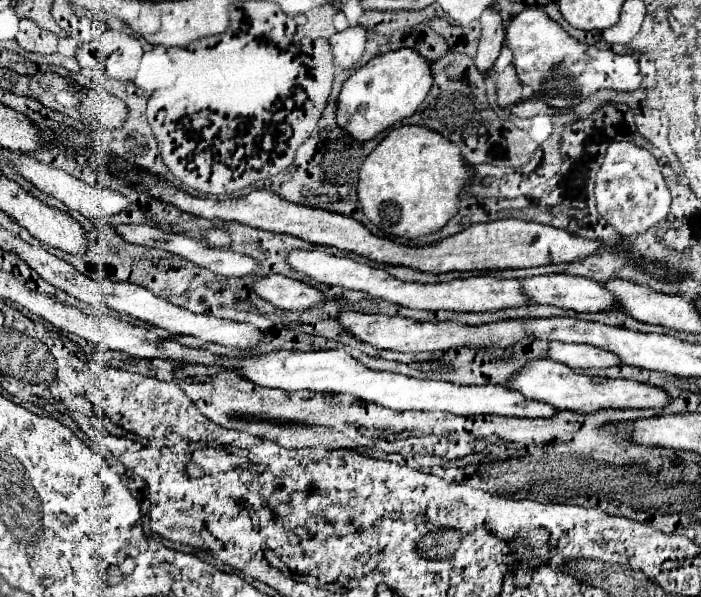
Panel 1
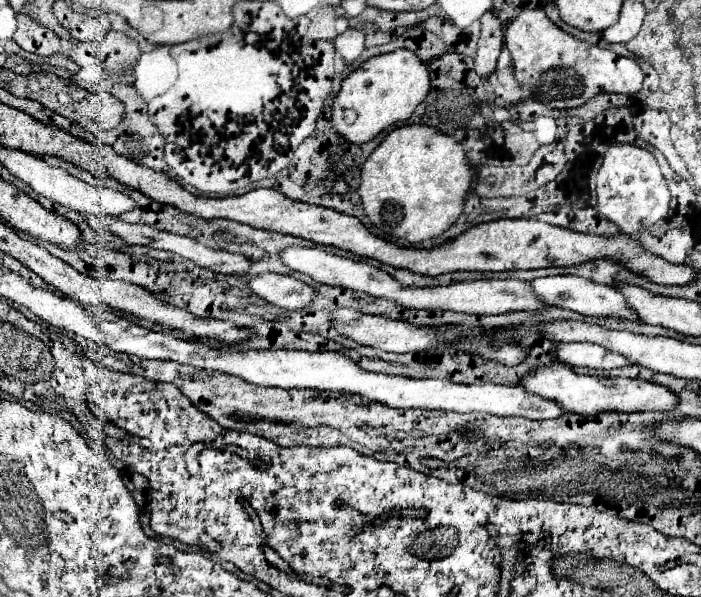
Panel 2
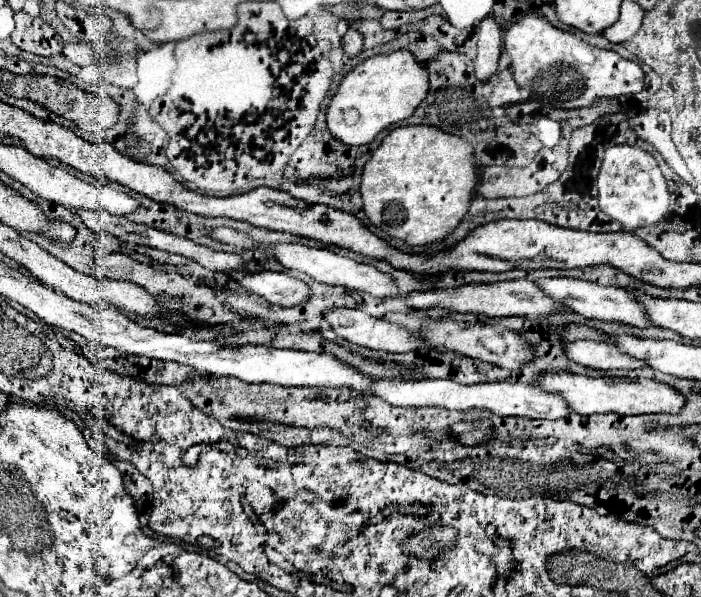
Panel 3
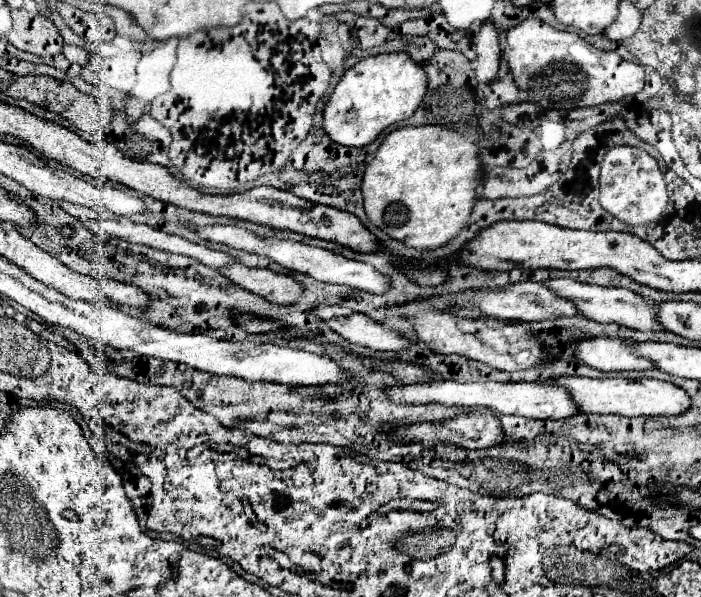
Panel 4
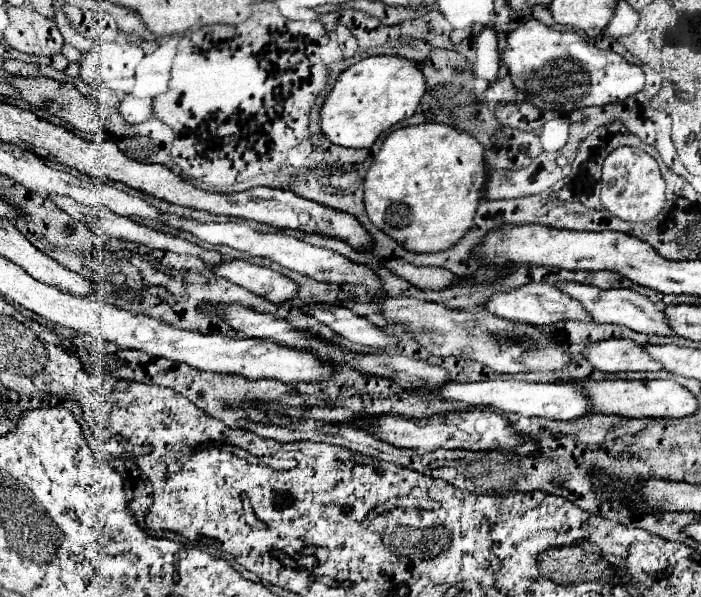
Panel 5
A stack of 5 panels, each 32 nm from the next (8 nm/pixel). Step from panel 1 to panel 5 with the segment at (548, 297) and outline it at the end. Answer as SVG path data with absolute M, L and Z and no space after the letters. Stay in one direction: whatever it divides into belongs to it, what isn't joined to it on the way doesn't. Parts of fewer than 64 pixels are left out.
M556 282L554 286L560 288L560 292L568 292L568 296L576 296L576 300L580 300L584 304L584 308L588 308L588 314L594 318L594 322L622 324L630 330L646 332L646 334L672 334L660 308L654 302L650 302L646 296L642 296L630 288L604 290L604 288L592 288L588 284L576 284L576 282Z

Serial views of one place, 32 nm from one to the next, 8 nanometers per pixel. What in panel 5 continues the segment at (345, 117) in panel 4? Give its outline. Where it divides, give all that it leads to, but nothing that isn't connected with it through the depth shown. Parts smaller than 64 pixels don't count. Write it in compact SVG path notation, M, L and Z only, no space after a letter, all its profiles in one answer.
M400 56L364 58L338 76L338 82L324 100L320 112L322 132L332 144L344 148L370 148L384 130L416 112L424 90L424 74L412 60L402 60Z

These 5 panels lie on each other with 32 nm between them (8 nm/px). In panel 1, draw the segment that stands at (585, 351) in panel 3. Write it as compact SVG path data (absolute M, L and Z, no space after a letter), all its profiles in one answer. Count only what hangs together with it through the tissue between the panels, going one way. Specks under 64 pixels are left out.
M550 342L548 358L568 364L570 368L608 368L620 364L620 360L612 352L594 348L590 344Z

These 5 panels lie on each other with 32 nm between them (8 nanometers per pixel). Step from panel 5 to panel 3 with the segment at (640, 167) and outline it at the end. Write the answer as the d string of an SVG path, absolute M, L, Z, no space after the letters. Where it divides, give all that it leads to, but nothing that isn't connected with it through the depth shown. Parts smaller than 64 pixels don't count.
M614 144L604 156L600 174L598 174L598 204L604 214L622 224L622 230L634 232L640 226L652 226L662 220L668 212L670 192L666 180L658 168L656 158L636 146Z

